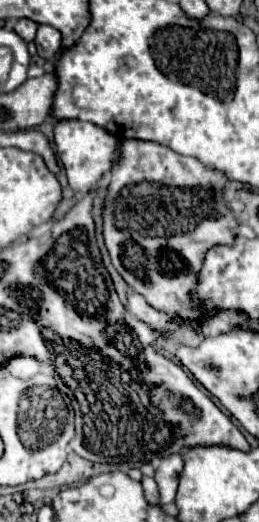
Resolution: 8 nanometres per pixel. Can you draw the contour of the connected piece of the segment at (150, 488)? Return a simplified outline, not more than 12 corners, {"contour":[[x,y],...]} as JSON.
{"contour":[[142,476],[142,486],[150,502],[158,502],[154,478]]}

